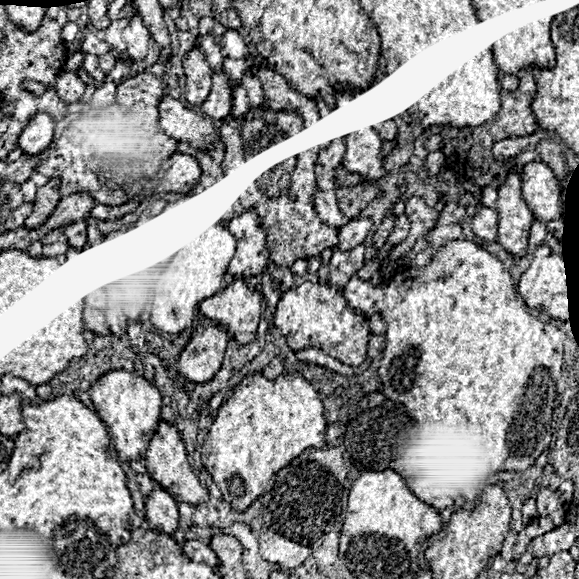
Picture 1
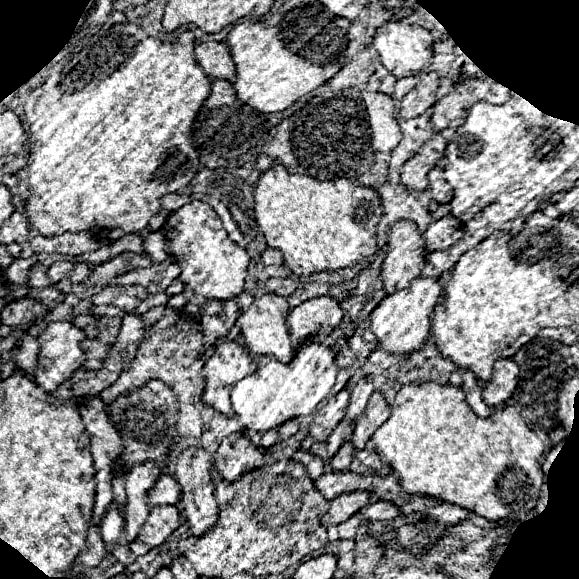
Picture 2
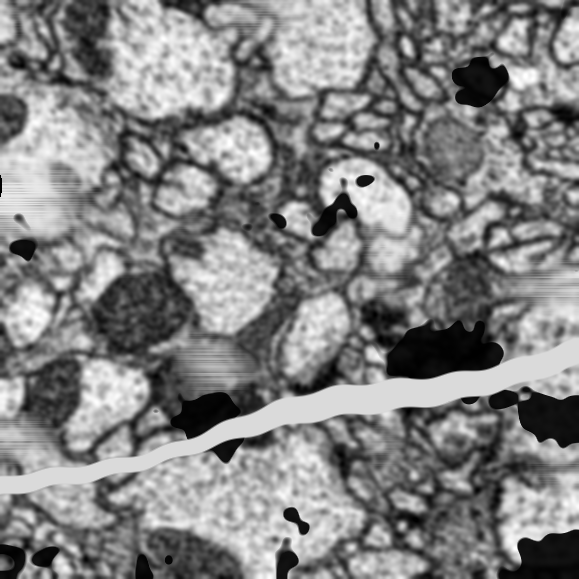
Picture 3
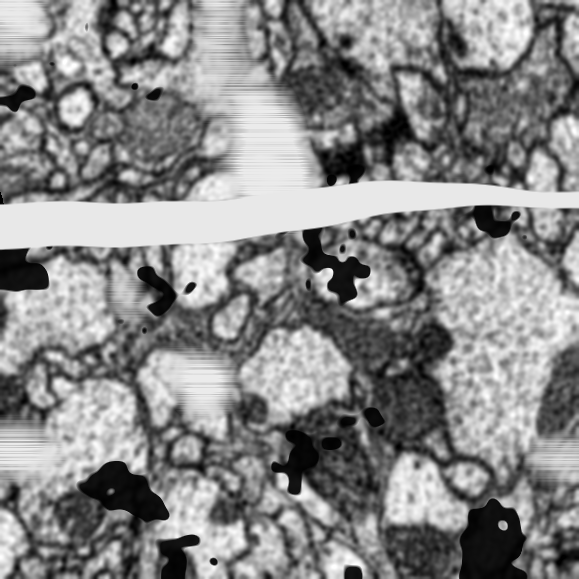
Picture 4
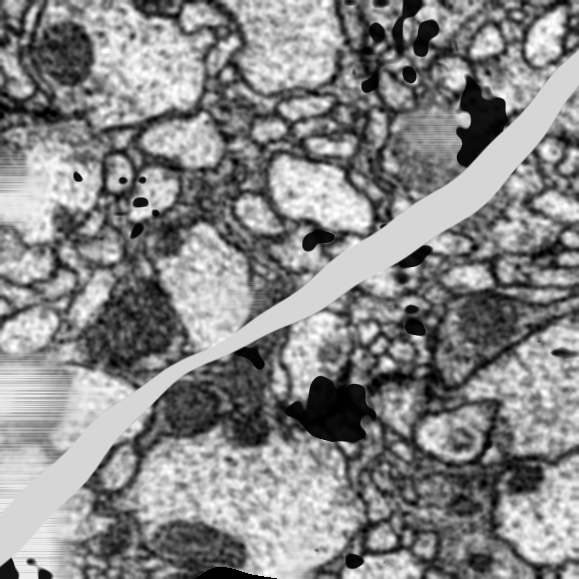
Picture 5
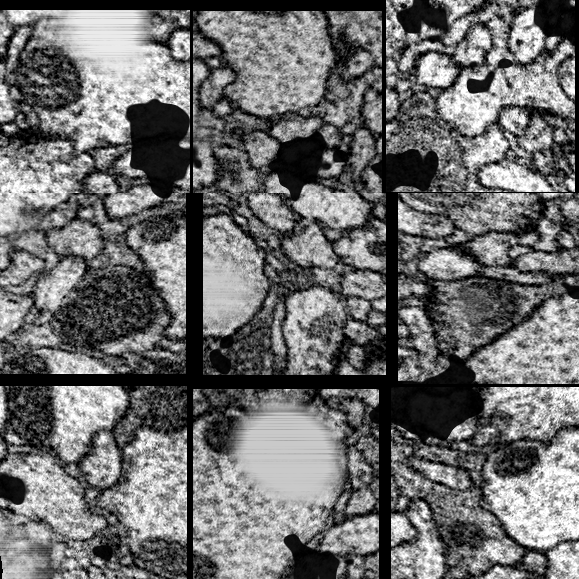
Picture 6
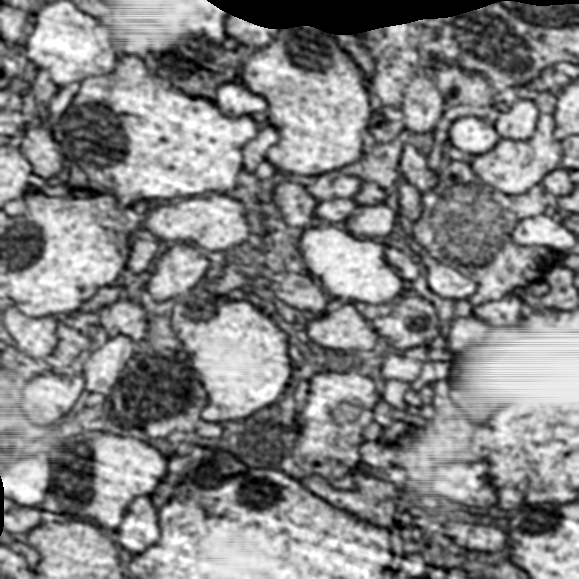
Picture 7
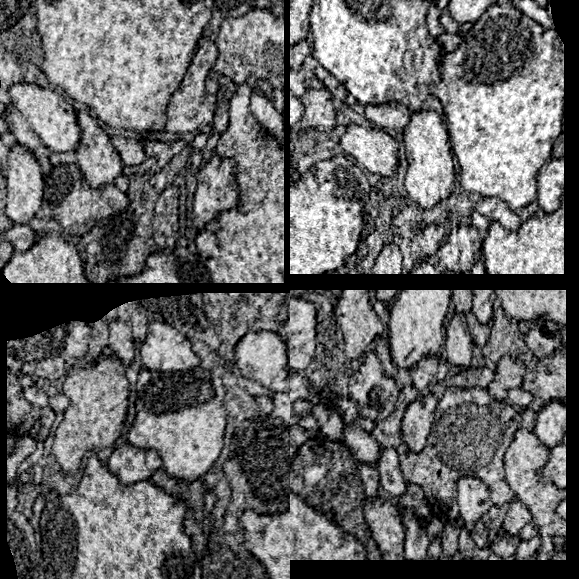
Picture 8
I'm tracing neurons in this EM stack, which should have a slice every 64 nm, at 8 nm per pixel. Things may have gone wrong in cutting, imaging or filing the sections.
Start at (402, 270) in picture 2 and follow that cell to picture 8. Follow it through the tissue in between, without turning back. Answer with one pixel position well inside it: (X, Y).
(375, 151)

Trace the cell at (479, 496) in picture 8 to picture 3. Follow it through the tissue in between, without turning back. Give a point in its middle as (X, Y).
(570, 171)

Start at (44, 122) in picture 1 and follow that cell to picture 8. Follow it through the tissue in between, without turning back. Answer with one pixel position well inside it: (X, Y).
(552, 421)

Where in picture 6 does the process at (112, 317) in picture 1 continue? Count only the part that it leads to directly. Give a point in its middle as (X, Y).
(261, 150)

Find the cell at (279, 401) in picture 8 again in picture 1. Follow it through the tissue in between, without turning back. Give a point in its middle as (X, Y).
(274, 547)

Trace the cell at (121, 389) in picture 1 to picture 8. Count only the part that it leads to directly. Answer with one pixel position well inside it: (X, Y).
(430, 178)

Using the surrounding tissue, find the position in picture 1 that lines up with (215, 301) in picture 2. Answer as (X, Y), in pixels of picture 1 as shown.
(288, 288)

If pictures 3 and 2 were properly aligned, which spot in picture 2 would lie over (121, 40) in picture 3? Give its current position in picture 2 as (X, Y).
(531, 278)

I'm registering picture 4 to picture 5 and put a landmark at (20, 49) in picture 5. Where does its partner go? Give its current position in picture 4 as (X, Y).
(80, 559)

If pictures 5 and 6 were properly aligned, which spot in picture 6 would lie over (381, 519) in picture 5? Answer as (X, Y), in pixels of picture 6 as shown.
(362, 484)

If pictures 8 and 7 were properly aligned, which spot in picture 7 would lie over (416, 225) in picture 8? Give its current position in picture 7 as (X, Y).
(256, 249)

